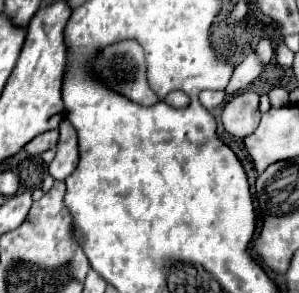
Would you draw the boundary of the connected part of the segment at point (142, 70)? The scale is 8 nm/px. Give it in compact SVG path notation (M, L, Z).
M123 40L99 50L97 56L91 60L91 76L99 80L103 86L107 86L109 90L141 106L153 106L159 102L157 94L149 88L149 82L147 82L147 64L145 64L143 46L139 46L139 42L135 40Z

